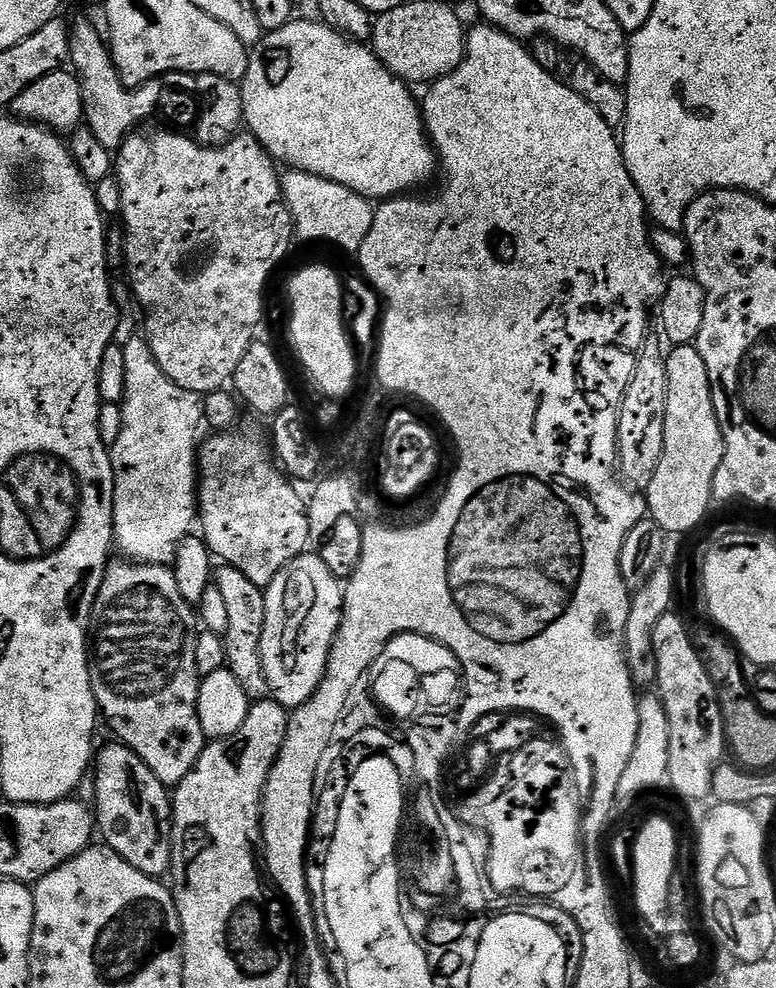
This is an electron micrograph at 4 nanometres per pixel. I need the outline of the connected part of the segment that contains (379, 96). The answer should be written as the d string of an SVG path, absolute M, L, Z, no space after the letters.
M294 18L286 26L267 33L248 54L248 69L242 81L244 100L243 123L247 131L267 150L269 156L281 165L297 172L309 172L332 182L338 182L360 196L366 196L373 202L383 202L393 196L403 196L411 193L419 184L424 184L432 175L438 172L438 157L433 149L432 141L424 131L424 118L421 105L412 97L413 89L400 77L395 76L384 63L376 57L367 43L352 40L323 22L300 20Z

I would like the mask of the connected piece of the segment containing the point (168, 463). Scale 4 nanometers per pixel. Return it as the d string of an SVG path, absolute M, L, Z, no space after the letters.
M143 335L136 336L133 340L123 341L122 347L126 354L126 394L122 405L122 434L118 434L118 442L110 445L112 453L112 469L114 470L114 518L112 527L114 529L114 544L117 549L121 548L127 559L138 564L163 564L171 565L176 558L179 544L193 531L198 520L198 439L196 435L200 432L200 426L205 423L205 405L202 403L201 393L182 390L158 366L154 354L150 350L147 339Z

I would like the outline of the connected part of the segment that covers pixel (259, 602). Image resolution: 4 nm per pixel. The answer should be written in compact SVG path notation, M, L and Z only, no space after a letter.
M221 563L214 572L214 582L222 593L222 599L226 605L228 628L224 632L224 649L228 659L227 668L238 683L250 702L269 699L268 683L266 682L266 670L262 670L262 626L264 625L264 589L254 586L242 570L238 570L232 564Z

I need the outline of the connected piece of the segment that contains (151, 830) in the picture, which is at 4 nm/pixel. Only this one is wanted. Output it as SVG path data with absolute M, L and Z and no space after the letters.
M111 742L94 756L94 779L96 795L94 797L94 824L104 835L103 843L134 866L134 870L142 870L142 874L164 878L172 867L172 798L169 789L158 778L154 778L154 770L138 758L128 747L119 742Z

